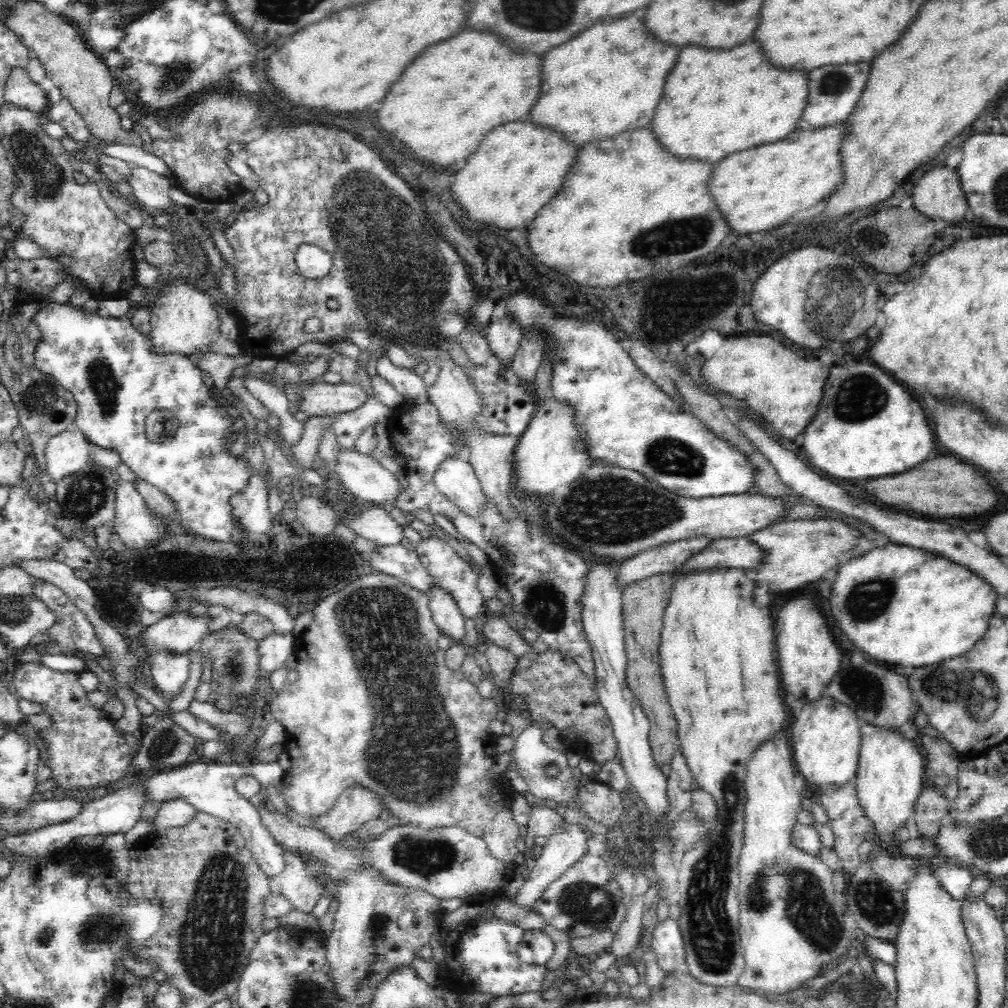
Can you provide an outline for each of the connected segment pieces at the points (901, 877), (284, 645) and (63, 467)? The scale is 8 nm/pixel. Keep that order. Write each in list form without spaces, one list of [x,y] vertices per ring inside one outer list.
[[[881,852],[871,865],[873,872],[896,891],[903,893],[914,876],[912,858],[893,858],[887,852]]]
[[[272,630],[259,641],[259,665],[265,675],[285,666],[288,656],[294,653],[295,640],[293,633],[280,634]]]
[[[67,429],[48,439],[45,459],[48,475],[55,484],[89,464],[88,443],[82,433]]]

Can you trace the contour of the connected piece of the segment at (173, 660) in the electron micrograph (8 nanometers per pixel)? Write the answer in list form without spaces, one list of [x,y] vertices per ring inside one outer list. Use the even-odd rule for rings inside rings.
[[[160,649],[150,654],[149,665],[154,690],[171,702],[182,692],[190,676],[188,655]]]

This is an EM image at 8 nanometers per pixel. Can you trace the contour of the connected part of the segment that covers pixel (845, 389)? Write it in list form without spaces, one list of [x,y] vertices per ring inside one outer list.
[[[854,360],[835,364],[829,370],[823,392],[824,400],[820,402],[816,416],[802,432],[804,456],[808,456],[808,460],[818,470],[842,480],[852,480],[852,478],[870,480],[878,476],[906,472],[930,456],[934,448],[934,438],[924,410],[920,408],[918,402],[912,400],[912,396],[902,386],[894,382],[894,378],[886,376],[882,370],[874,368],[872,364],[856,364]]]

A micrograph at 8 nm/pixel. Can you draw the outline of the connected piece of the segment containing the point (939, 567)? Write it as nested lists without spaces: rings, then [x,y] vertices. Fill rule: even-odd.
[[[894,543],[875,547],[838,567],[830,588],[830,610],[838,630],[877,664],[886,662],[902,668],[935,665],[968,652],[986,634],[997,599],[995,589],[971,569],[927,549]]]

